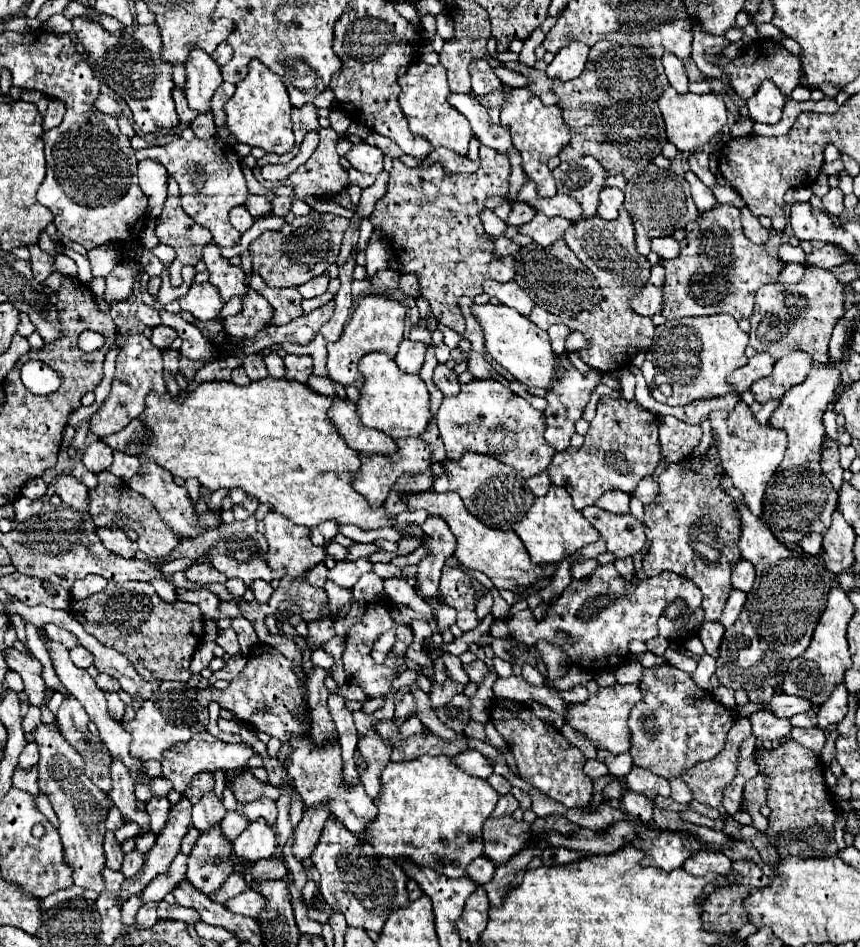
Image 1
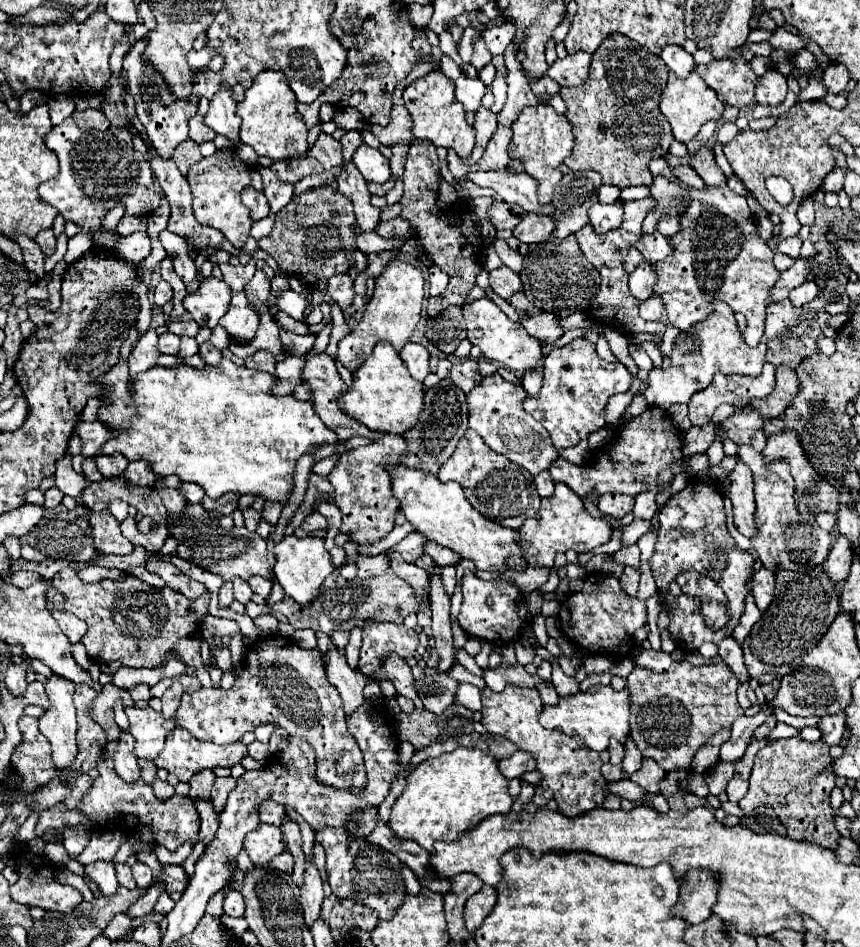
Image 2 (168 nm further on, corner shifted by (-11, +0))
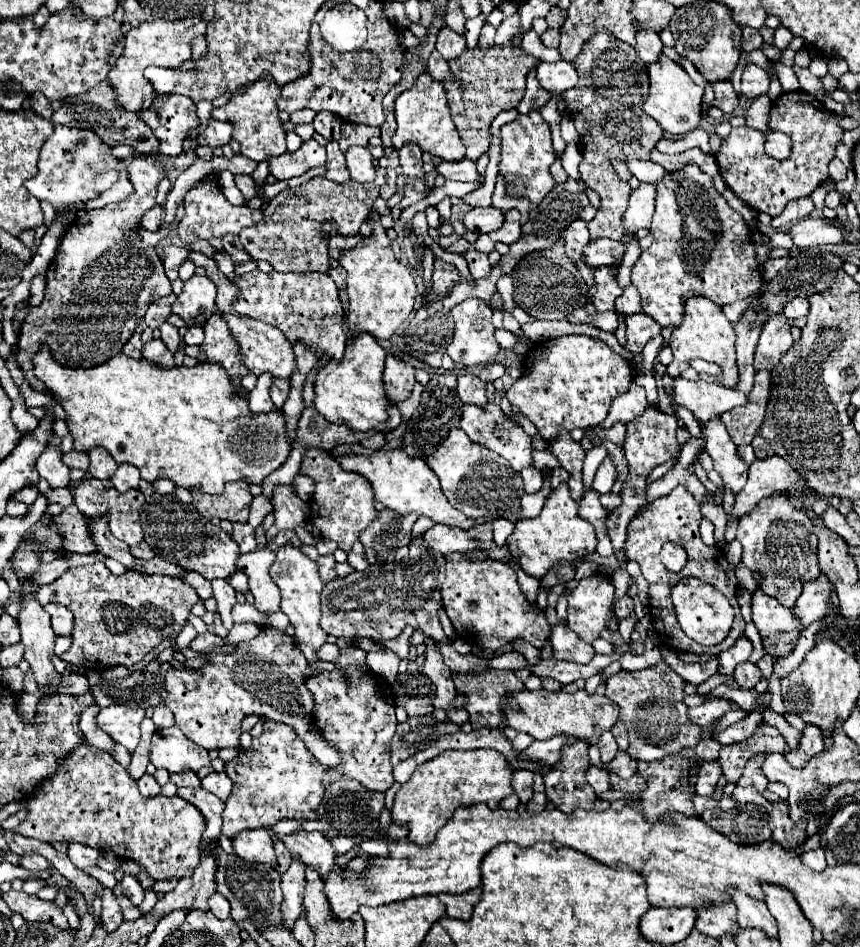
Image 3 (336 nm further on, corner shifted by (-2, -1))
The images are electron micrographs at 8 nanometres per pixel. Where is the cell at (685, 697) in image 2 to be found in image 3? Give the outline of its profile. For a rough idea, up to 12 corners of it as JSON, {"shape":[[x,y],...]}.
{"shape":[[663,661],[619,671],[621,709],[629,753],[655,761],[699,743],[685,679]]}

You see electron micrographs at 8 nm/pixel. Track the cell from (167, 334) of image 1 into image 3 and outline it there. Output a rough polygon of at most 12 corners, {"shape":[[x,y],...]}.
{"shape":[[161,339],[143,345],[143,359],[173,367],[173,353]]}

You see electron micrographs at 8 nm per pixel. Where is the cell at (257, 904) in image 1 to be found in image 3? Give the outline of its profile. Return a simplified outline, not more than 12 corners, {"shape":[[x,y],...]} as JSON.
{"shape":[[223,895],[209,897],[209,909],[217,919],[229,917],[229,903]]}

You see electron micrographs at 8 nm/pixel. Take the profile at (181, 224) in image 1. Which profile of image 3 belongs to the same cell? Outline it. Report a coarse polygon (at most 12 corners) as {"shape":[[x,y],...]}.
{"shape":[[101,81],[65,97],[51,123],[89,129],[107,145],[157,155],[137,113],[119,111]]}

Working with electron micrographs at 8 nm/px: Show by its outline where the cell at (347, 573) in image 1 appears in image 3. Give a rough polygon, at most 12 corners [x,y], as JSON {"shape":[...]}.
{"shape":[[353,543],[347,559],[357,571],[367,569],[365,549]]}

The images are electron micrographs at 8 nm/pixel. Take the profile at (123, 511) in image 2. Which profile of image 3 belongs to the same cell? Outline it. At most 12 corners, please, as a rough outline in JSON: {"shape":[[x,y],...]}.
{"shape":[[107,515],[89,519],[89,533],[97,551],[131,565],[135,557],[127,543],[115,539]]}

